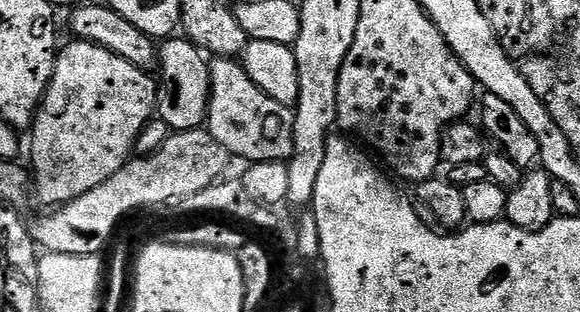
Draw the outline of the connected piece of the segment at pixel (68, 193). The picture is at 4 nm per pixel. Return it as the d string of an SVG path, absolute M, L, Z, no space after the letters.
M71 40L71 43L62 50L63 47L58 51L51 82L47 85L43 102L39 106L39 111L35 114L35 121L29 127L29 133L31 133L31 162L35 165L33 190L34 193L35 190L39 193L40 200L47 205L47 208L58 208L65 202L77 200L77 196L81 196L85 192L89 192L90 189L97 188L103 181L109 180L132 157L137 136L147 127L147 123L151 121L157 110L157 82L148 71L137 69L133 64L129 64L129 60L121 60L121 56L117 56L100 46L94 46L92 42Z

